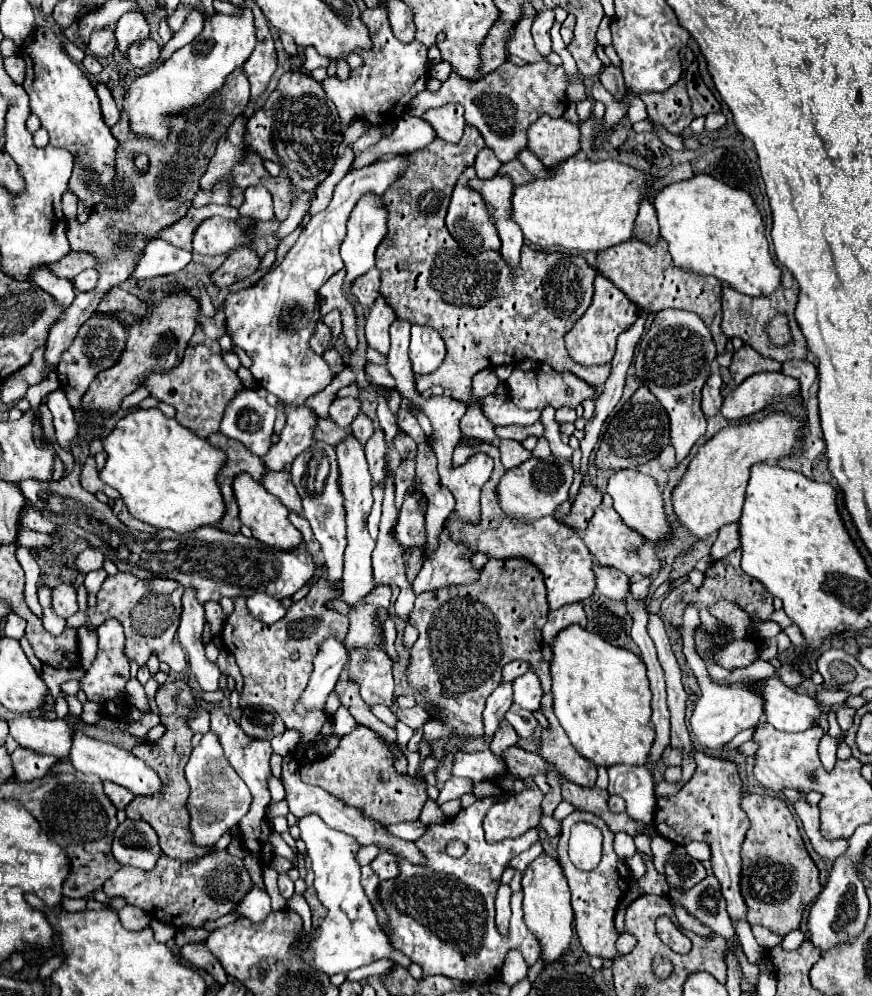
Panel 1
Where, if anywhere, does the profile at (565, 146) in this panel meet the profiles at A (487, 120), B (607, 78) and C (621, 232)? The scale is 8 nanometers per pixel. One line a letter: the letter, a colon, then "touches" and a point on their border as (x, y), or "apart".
A: touches (535, 121)
B: apart
C: touches (562, 163)

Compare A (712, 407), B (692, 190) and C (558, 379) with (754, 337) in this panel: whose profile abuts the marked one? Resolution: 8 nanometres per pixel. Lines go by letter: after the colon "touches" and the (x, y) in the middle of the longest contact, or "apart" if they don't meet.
A: apart
B: touches (748, 295)
C: apart

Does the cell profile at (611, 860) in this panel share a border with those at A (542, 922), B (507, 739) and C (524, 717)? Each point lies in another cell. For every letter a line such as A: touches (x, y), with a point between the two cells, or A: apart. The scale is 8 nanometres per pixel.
A: touches (568, 888)
B: apart
C: apart

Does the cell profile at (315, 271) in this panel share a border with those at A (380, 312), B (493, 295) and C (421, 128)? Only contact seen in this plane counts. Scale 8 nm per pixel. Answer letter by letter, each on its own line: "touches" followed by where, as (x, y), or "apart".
A: apart
B: touches (398, 175)
C: touches (378, 161)

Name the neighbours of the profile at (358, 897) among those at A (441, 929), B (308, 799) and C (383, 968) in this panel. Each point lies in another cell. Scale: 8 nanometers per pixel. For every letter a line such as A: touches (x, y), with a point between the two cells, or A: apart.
A: touches (398, 950)
B: touches (332, 827)
C: touches (373, 962)

